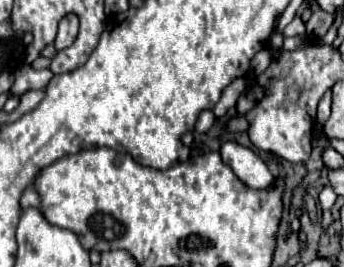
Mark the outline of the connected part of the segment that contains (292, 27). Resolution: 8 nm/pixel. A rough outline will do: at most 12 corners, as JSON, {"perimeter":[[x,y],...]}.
{"perimeter":[[300,16],[284,28],[284,36],[306,34],[306,22]]}

